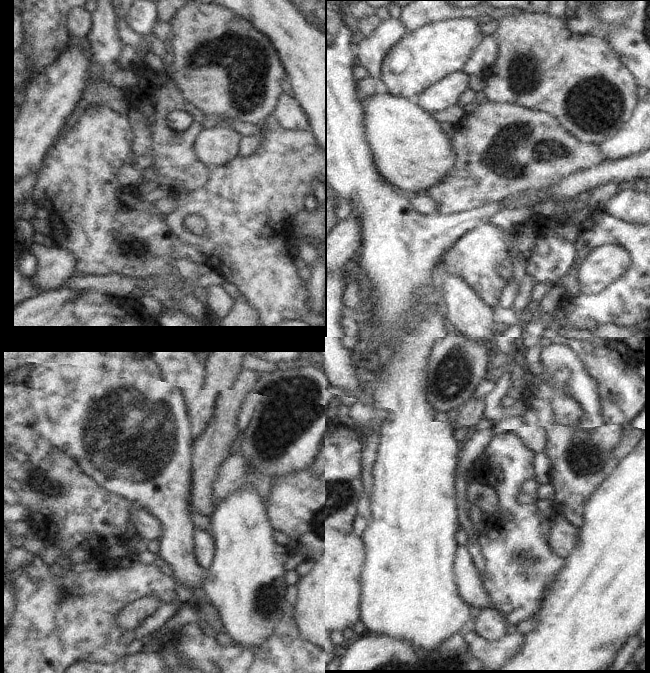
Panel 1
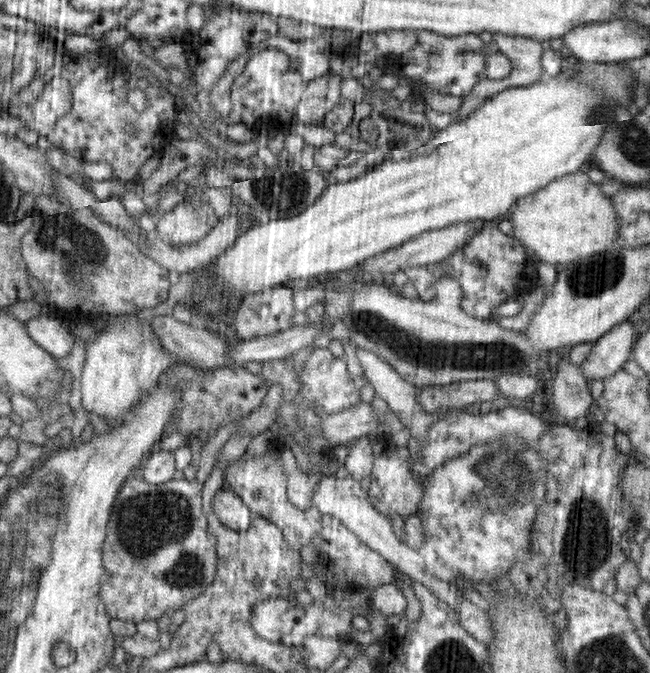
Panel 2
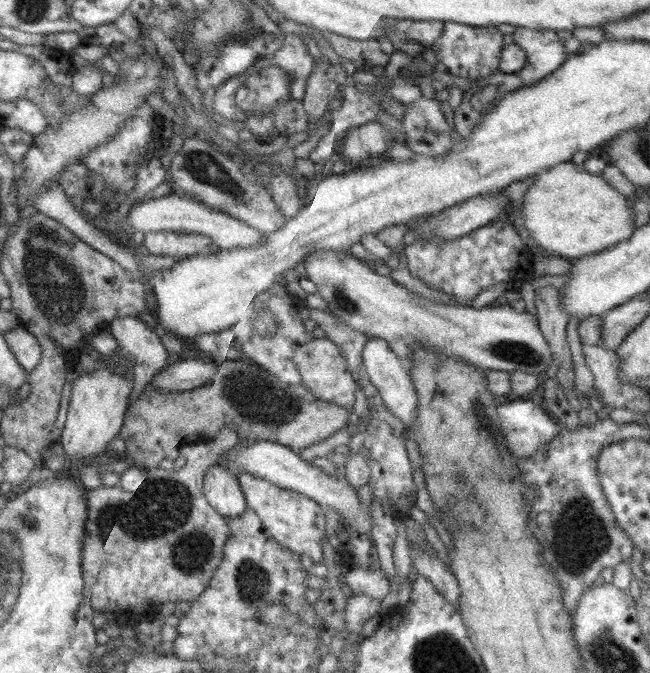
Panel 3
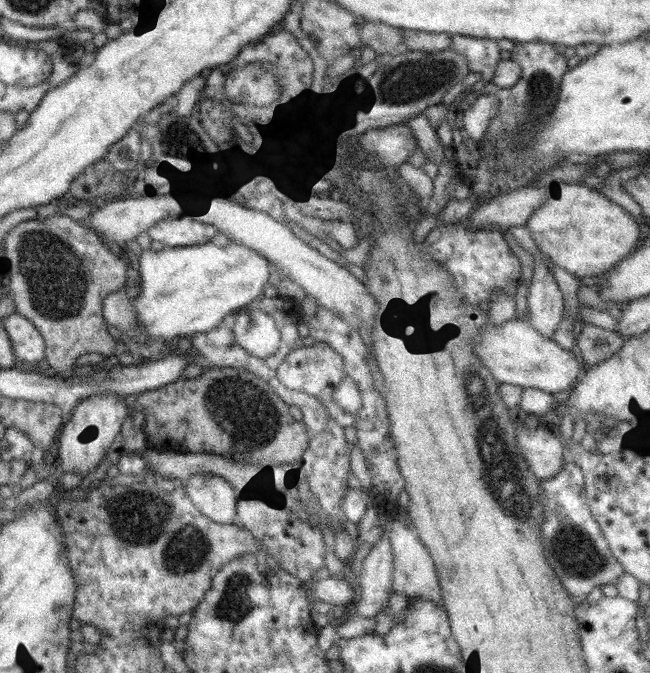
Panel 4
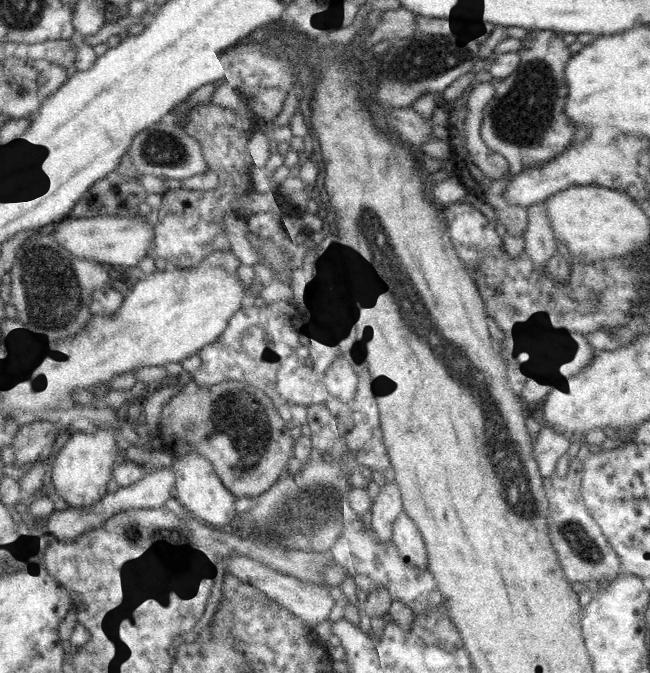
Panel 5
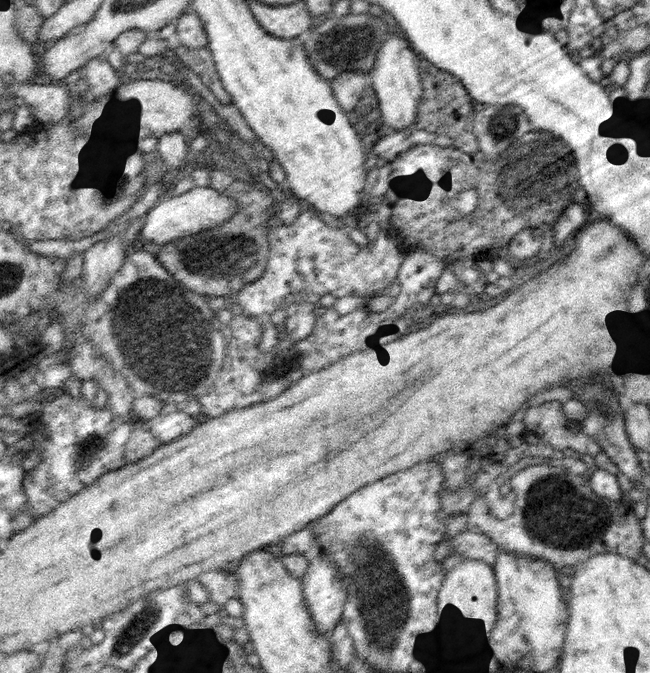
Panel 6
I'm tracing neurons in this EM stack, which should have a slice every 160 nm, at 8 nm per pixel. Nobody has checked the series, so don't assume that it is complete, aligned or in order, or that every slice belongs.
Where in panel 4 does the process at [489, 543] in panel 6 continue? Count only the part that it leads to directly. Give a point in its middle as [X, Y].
[545, 306]

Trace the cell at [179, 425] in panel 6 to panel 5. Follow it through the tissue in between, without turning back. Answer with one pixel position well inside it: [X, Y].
[387, 505]

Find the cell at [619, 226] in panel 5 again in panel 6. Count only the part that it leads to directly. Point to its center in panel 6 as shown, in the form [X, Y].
[467, 608]

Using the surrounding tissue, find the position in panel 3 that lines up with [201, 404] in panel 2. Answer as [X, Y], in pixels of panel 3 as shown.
[186, 417]

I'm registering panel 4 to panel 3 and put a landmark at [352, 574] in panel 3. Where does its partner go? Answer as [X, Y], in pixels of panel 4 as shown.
[346, 586]

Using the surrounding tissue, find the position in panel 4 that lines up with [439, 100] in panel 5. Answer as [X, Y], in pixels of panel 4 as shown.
[443, 112]

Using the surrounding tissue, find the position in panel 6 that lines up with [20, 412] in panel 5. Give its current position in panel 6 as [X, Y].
[220, 39]

